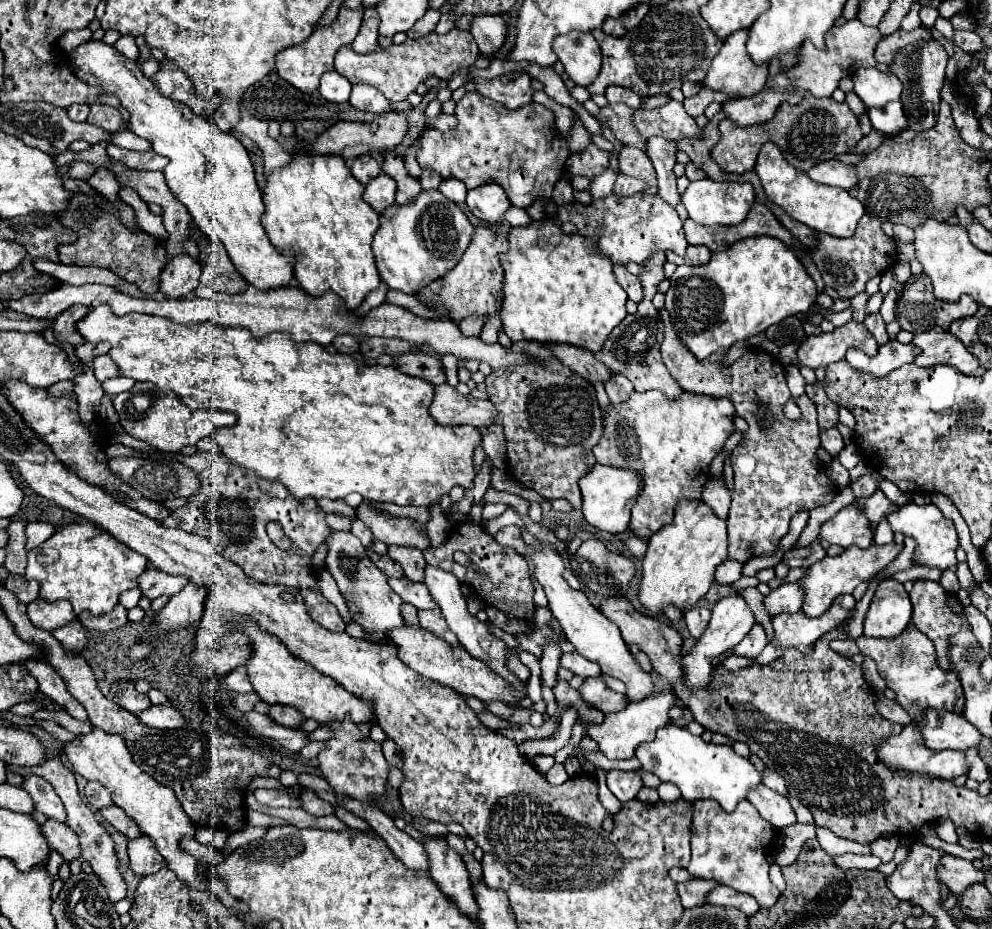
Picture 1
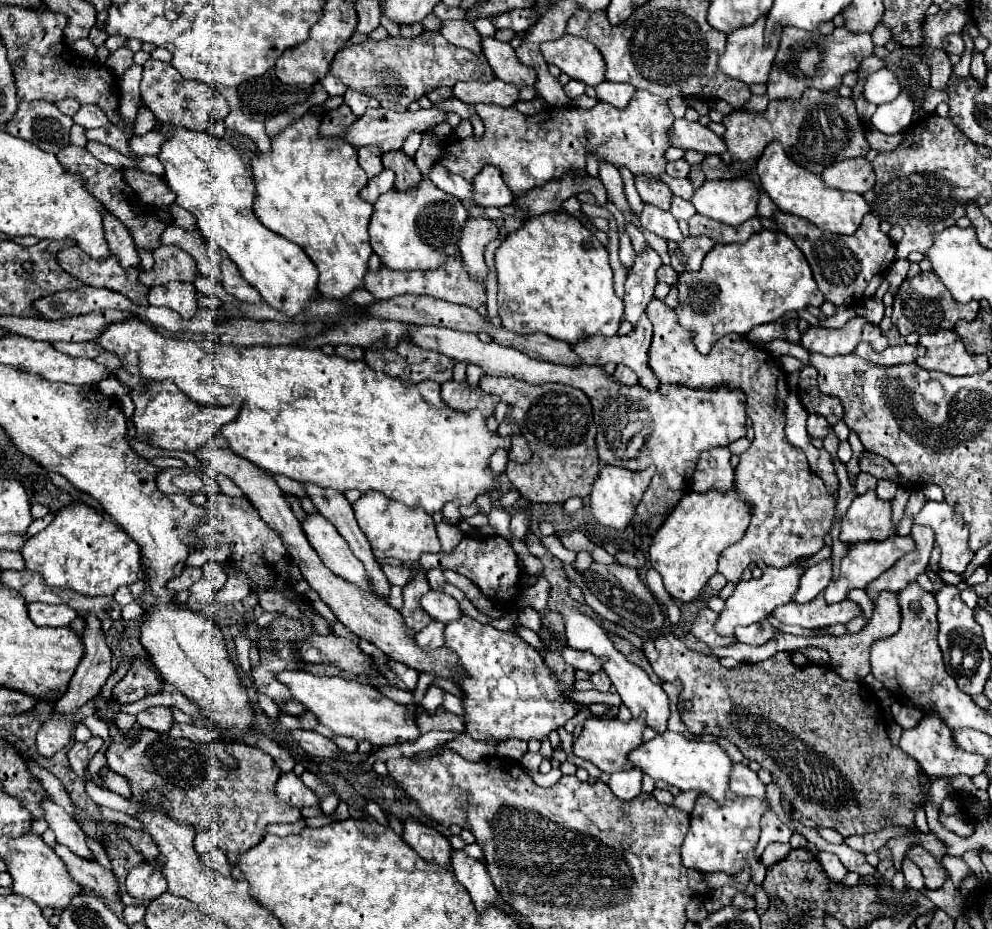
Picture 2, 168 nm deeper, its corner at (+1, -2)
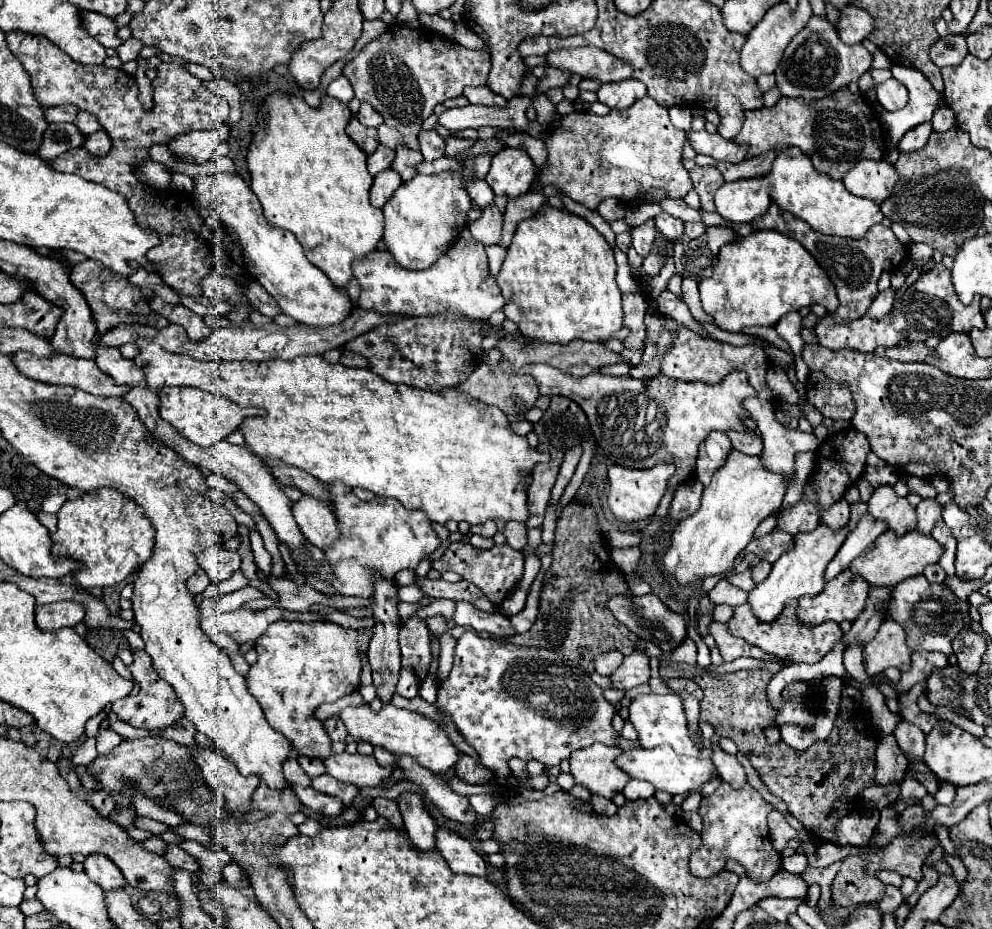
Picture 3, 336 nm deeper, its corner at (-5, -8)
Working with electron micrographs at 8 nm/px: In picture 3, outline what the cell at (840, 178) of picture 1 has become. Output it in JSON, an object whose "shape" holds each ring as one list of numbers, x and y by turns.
{"shape":[[859,161,847,177,843,177,843,185,857,197,867,197,875,203,887,199,897,181,897,173,893,165,887,161]]}

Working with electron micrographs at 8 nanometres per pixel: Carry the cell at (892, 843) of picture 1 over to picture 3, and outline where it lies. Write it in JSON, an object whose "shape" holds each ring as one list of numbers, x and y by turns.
{"shape":[[887,885,885,897,879,901,881,913,893,913,901,903,903,903,903,893,901,893,901,889,895,887,895,885]]}

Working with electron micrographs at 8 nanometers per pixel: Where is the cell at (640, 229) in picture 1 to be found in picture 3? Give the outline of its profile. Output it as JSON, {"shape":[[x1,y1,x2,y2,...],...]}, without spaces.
{"shape":[[659,213,655,217,655,227,669,239,669,241,677,241,683,235,683,221,667,215,667,213]]}

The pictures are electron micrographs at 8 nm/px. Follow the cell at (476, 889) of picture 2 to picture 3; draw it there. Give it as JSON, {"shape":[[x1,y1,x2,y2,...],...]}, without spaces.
{"shape":[[439,829,439,853,449,863,453,873,487,877,487,865,479,853,473,851,471,843,453,831]]}

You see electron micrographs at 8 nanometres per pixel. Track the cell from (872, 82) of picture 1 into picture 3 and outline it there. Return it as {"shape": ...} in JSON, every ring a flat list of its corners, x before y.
{"shape":[[891,77,877,85,877,101,883,105,885,111,897,111,907,103,907,87]]}

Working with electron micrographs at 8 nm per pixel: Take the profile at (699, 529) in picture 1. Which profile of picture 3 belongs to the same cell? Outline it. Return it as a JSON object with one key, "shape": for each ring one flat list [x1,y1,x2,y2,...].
{"shape":[[733,449,727,463,715,471,711,485,705,487,701,507,677,523,671,535,671,547,661,557,665,573,673,575,679,587,693,587,711,575,731,571,735,557,753,539,759,523,781,507,785,489,787,483,777,473,763,469,759,457,749,457]]}

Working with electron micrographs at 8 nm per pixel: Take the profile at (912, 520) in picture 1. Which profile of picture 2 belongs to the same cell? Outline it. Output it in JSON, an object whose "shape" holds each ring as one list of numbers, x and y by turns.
{"shape":[[927,501,915,523,929,525,935,531,935,541,941,551,941,569,953,573,965,573,967,565,973,561,975,553,969,551,969,529,965,521,943,501]]}

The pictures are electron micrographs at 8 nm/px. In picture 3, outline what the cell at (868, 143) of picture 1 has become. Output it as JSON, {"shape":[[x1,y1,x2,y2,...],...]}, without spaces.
{"shape":[[921,123,921,125,913,127,907,135,901,137,901,141,899,141,899,151,901,151,901,153,919,151,919,149,927,143,931,131,933,131,933,129,931,129,931,123]]}

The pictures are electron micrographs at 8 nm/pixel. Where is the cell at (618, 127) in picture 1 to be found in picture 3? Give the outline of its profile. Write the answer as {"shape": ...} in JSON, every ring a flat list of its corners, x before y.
{"shape":[[649,95,639,99,627,111,611,111,605,117,593,115,589,111,587,113,573,111,569,115,563,115,561,127,555,127,553,131,549,131,545,139,547,161,541,165,537,179,543,187,551,185,589,209,597,209,599,201,605,197,617,197,625,205,643,203,651,189,667,189,669,197,681,199,691,189,691,177,681,163,683,159,681,151,685,141,687,141,687,133,677,129,669,121,667,109,661,107]]}

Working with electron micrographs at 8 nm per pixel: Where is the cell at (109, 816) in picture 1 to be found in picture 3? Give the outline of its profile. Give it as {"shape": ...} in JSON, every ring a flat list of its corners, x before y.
{"shape":[[167,845,165,853,163,853,163,859,171,865,171,867,183,867,187,871,197,871,197,863,191,855,187,855,179,845]]}

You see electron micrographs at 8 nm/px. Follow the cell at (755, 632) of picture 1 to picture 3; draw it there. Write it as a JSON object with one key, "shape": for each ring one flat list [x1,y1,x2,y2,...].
{"shape":[[791,601,791,605,787,605,787,609,783,609,783,613,775,621,759,623,759,621,755,621,755,615,751,613,751,609,747,609,747,603,745,603,741,607,735,607,735,615,729,621,729,629,735,637,741,637,747,643,751,643,775,657,789,659,793,663,801,663,801,661,815,663,843,637,843,631,835,621,827,621,823,625,813,625,813,627,799,625,799,621,795,621,795,605,797,605,797,601]]}

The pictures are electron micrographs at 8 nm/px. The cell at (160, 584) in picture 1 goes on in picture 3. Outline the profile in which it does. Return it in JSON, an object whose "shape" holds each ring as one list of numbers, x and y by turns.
{"shape":[[199,569,193,577,187,579,187,589,189,589,193,595,197,595,197,593,201,593,201,591,207,587,207,583,209,583,207,573,203,573,203,569]]}

